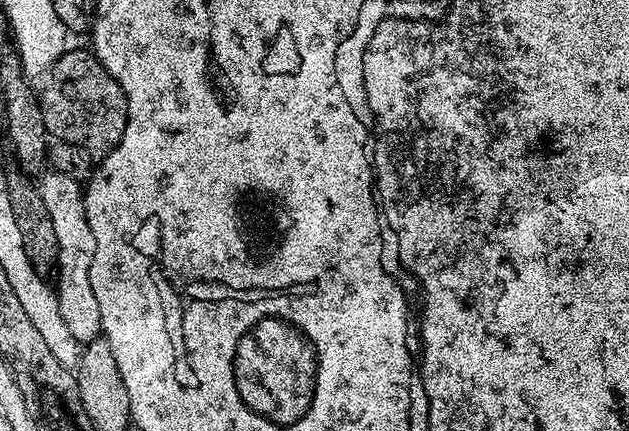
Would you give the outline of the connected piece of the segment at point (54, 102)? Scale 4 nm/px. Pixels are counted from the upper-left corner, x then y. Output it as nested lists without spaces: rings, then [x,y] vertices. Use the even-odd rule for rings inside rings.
[[[67,49],[51,65],[49,74],[44,76],[42,87],[39,87],[39,98],[43,109],[43,125],[47,125],[54,140],[82,147],[88,155],[104,157],[119,145],[123,129],[127,125],[127,97],[103,69],[92,50],[73,51]]]

